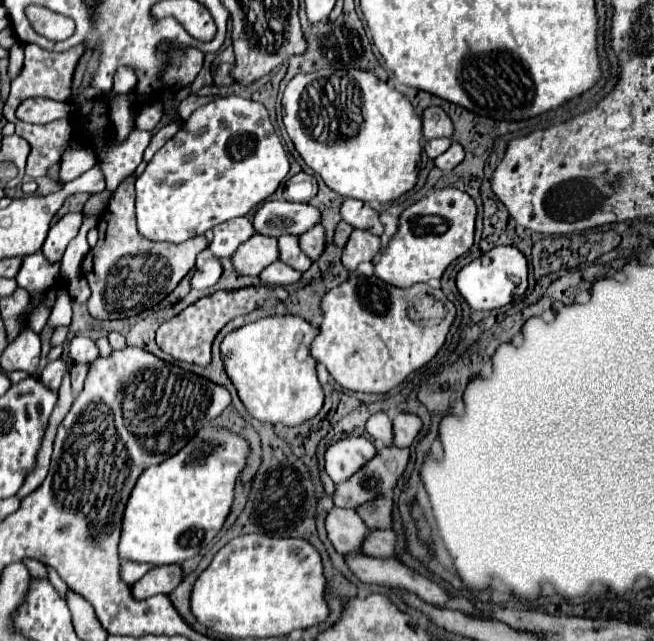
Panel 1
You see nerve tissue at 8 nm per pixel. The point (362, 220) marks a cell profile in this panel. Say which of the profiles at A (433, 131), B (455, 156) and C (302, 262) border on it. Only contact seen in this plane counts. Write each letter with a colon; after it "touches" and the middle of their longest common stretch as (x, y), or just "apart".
A: apart
B: apart
C: apart

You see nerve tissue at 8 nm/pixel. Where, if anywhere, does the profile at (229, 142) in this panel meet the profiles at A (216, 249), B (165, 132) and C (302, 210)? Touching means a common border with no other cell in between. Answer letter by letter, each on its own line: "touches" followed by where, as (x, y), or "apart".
A: touches (226, 222)
B: touches (165, 142)
C: touches (259, 205)

